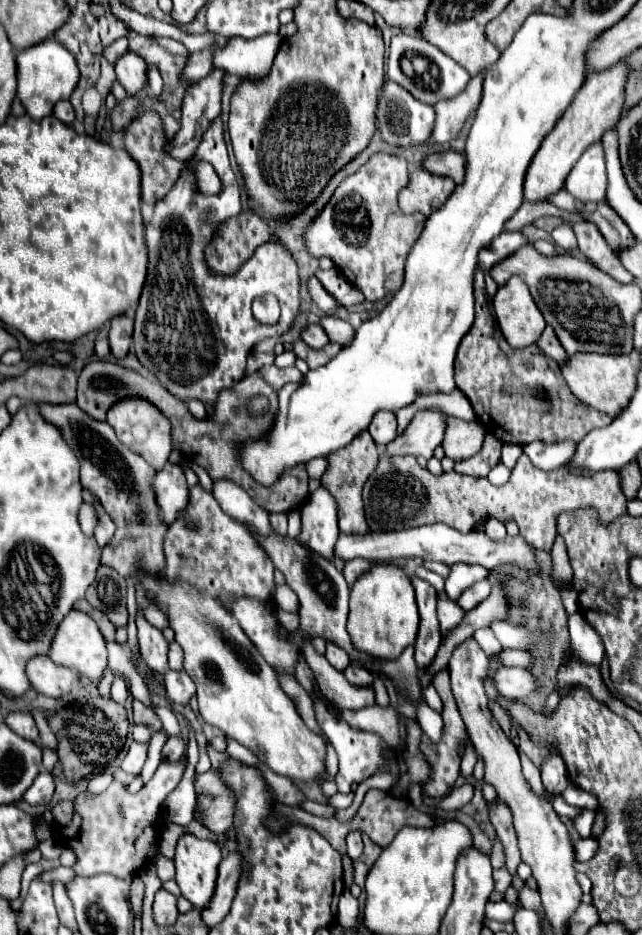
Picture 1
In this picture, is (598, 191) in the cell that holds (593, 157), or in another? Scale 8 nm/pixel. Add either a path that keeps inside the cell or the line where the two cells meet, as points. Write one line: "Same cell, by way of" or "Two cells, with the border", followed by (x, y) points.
Same cell, by way of (597, 175)

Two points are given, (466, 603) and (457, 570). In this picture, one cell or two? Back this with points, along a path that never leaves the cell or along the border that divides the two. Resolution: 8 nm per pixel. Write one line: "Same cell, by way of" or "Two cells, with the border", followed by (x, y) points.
Two cells, with the border (455, 601), (458, 600), (460, 594), (466, 588), (470, 588), (476, 582), (485, 580), (488, 577)

